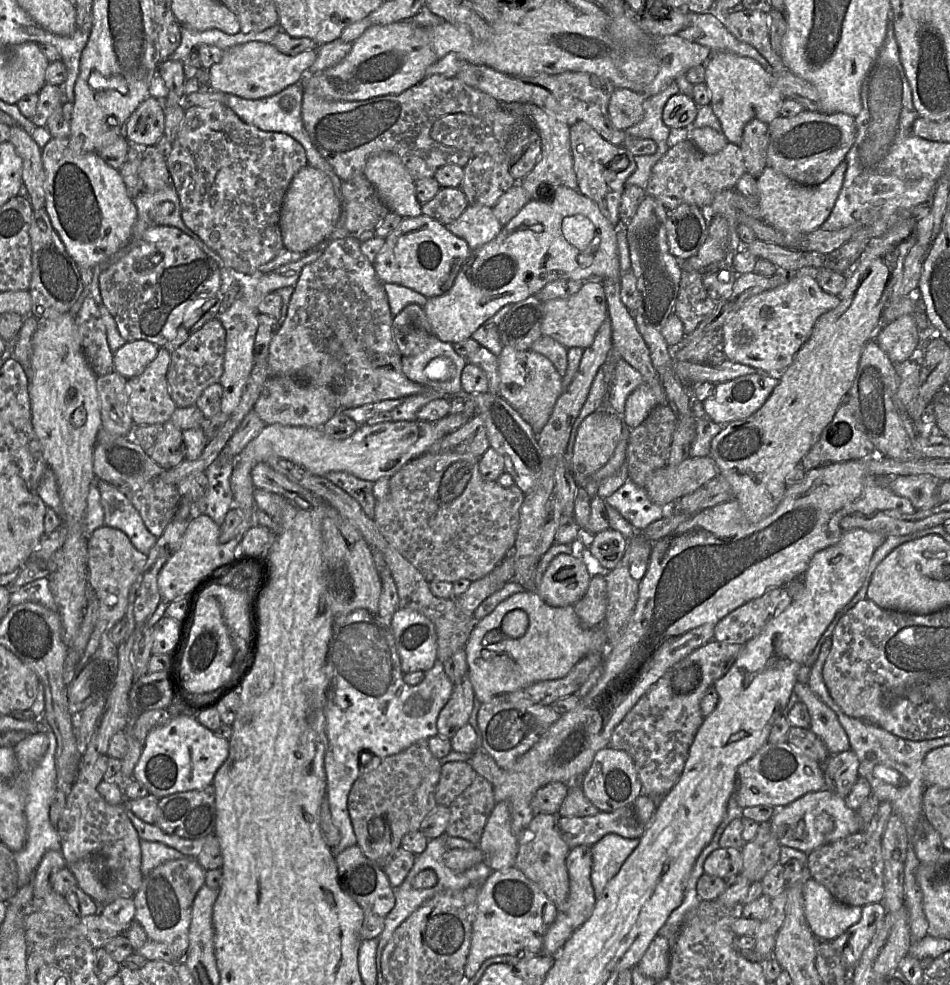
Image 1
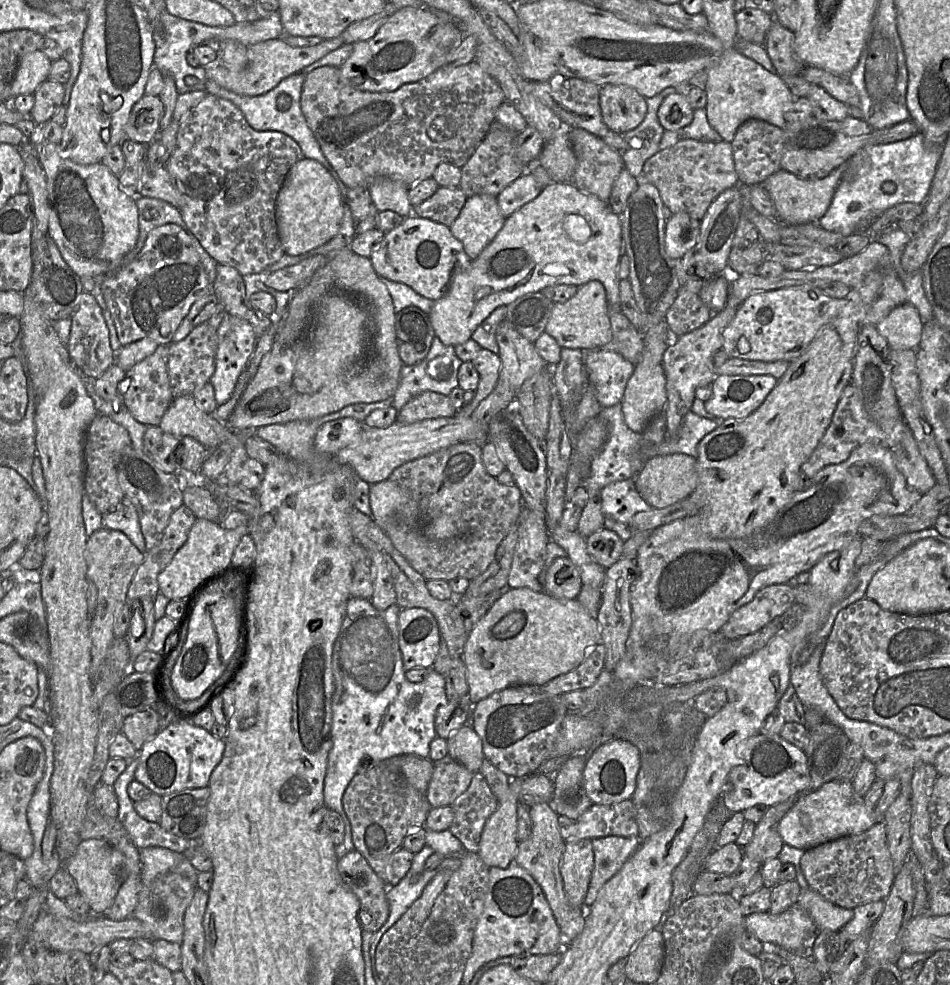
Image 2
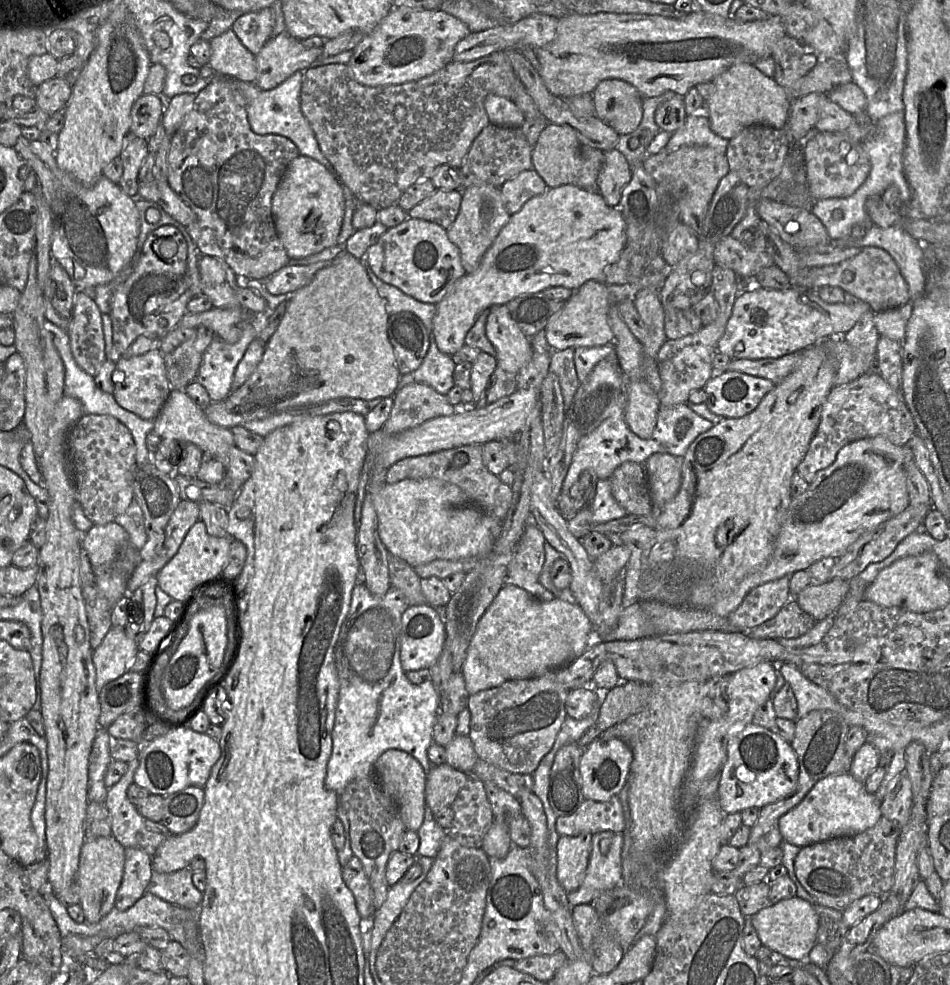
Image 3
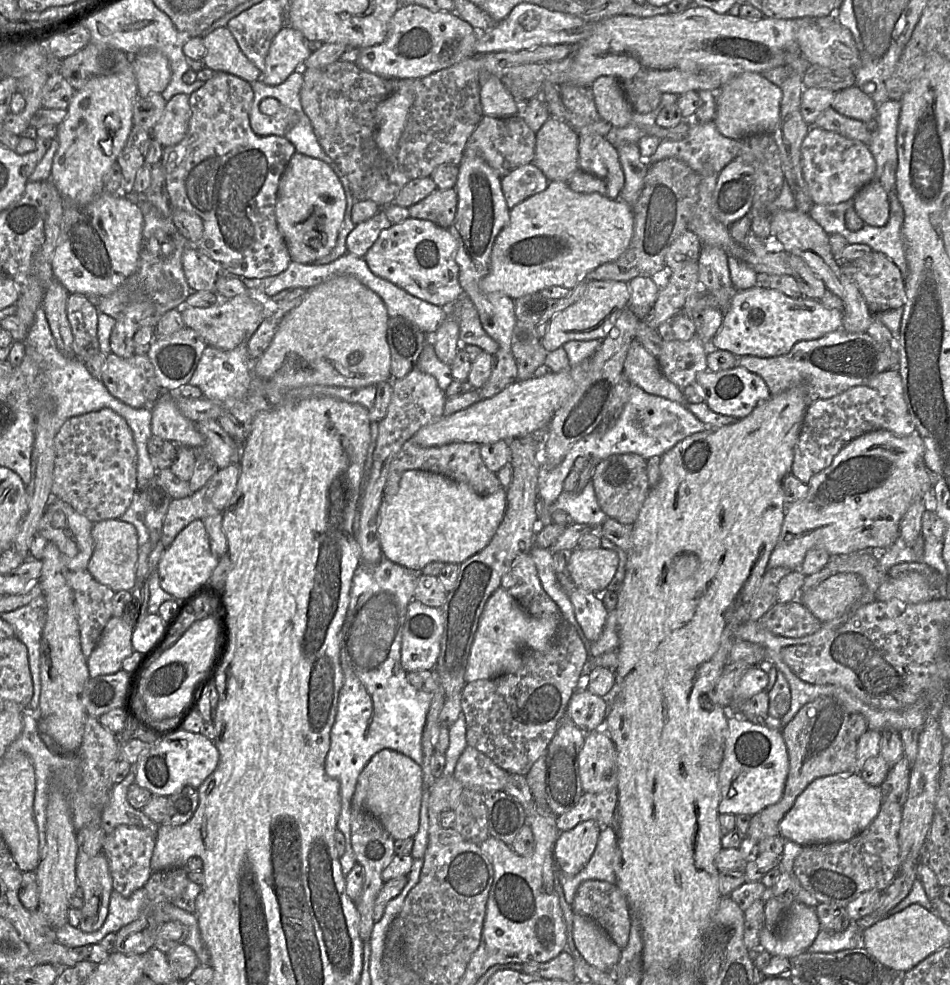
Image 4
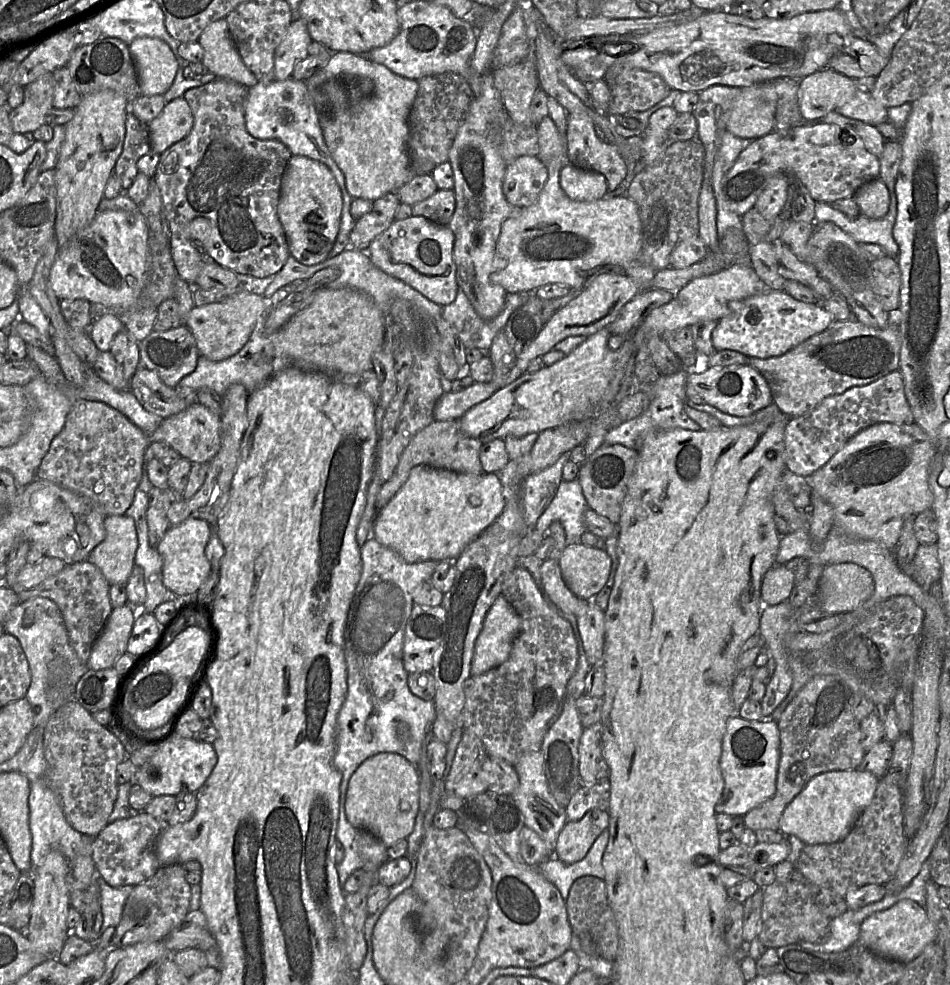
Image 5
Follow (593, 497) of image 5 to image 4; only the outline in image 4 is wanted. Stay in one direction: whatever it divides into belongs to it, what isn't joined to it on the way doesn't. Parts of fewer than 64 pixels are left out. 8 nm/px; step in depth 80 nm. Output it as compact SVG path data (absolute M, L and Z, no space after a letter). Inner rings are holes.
M634 453L611 455L597 463L591 482L597 501L607 516L622 524L633 524L651 488L647 459Z

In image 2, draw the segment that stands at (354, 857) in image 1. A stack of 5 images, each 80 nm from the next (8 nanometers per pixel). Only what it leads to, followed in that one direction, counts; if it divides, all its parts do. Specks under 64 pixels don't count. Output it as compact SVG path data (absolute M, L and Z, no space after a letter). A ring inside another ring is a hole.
M355 849L338 859L337 869L343 884L359 901L358 917L362 930L375 933L389 916L386 881L374 872Z

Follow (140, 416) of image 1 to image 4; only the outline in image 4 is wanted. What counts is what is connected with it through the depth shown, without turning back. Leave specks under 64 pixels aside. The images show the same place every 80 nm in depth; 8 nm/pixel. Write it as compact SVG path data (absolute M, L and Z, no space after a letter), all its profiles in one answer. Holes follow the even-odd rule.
M112 352L106 355L101 380L115 398L133 408L150 407L161 395L154 367L145 352L129 358Z

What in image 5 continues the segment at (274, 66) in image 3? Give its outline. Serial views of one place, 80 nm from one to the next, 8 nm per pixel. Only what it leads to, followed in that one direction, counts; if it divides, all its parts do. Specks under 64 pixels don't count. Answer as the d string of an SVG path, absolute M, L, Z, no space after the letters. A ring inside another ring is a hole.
M295 18L275 50L275 81L284 81L291 77L295 65L309 56L308 47L312 41L306 22Z

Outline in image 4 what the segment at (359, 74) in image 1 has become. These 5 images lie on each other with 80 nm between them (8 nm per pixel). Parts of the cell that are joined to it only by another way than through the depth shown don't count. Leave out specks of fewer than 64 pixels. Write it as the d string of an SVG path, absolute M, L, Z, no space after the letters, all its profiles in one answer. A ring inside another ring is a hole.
M411 4L402 5L393 15L387 38L381 44L360 49L356 66L384 79L416 79L448 68L475 56L479 33L450 11L431 11Z

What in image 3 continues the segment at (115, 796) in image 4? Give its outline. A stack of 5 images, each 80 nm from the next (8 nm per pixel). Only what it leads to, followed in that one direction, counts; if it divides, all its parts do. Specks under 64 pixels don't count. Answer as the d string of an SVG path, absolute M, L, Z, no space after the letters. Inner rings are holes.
M134 759L128 763L128 769L122 778L108 788L105 805L111 816L111 835L124 847L143 849L152 857L155 850L173 834L160 822L154 822L142 816L137 807L128 799L127 789L134 782L134 774L138 765L139 759Z

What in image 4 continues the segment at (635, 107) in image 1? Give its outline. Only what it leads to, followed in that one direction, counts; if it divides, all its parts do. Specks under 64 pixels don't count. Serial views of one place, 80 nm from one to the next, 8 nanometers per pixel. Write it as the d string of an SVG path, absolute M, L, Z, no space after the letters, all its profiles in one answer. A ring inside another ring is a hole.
M601 76L591 84L590 90L603 121L617 128L624 128L631 123L634 111L619 79Z

